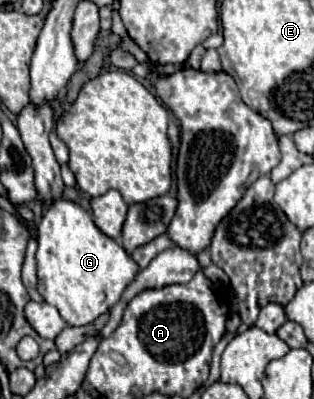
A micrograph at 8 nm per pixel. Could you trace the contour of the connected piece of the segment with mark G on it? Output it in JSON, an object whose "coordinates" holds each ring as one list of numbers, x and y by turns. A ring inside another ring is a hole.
{"coordinates":[[56,199,38,225,38,291,58,307,68,325,90,325,96,317,110,311,128,283,140,271,118,241,102,235,88,211,70,199]]}

